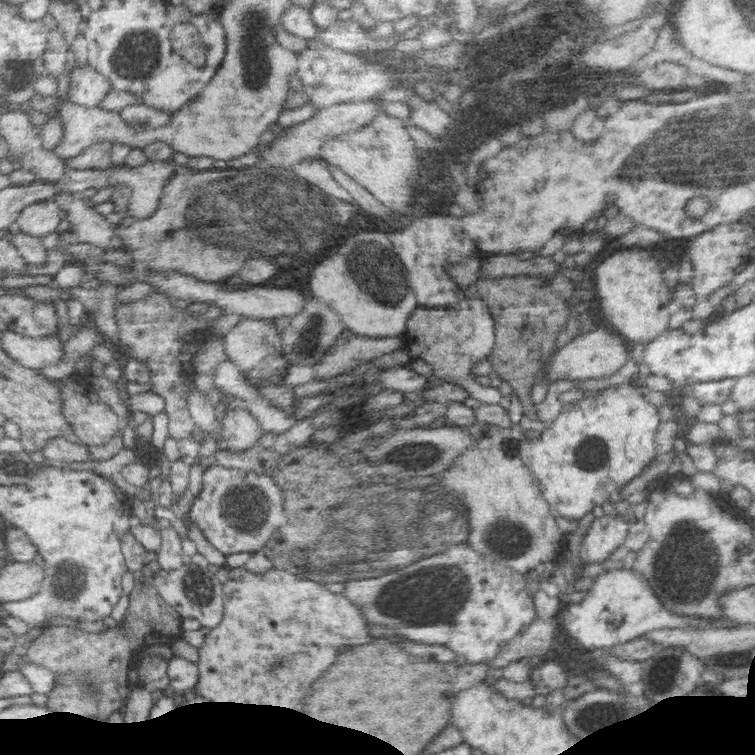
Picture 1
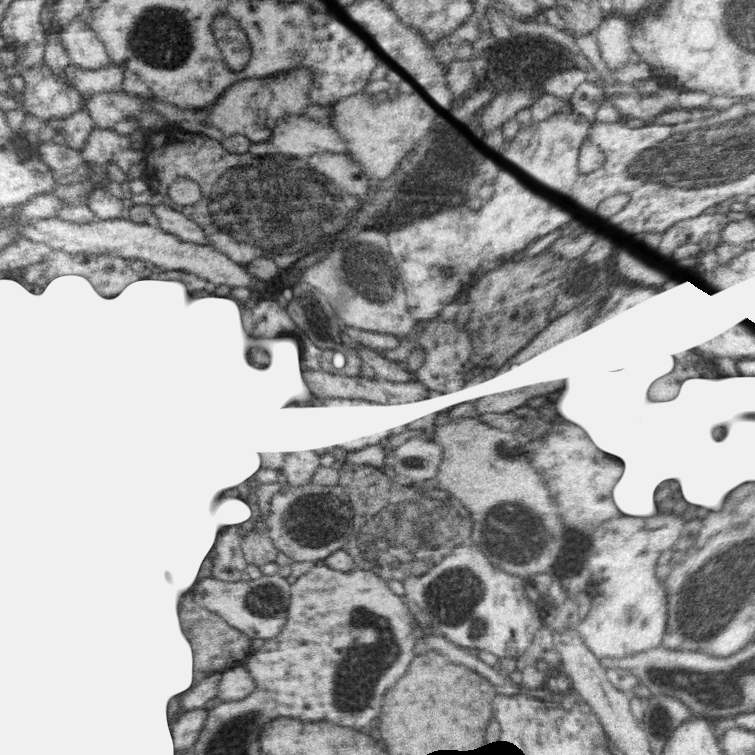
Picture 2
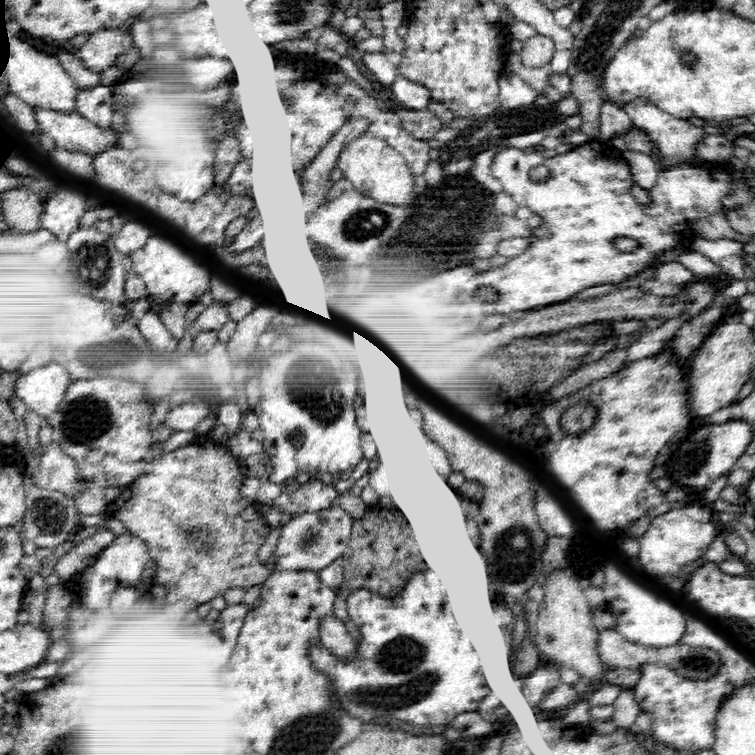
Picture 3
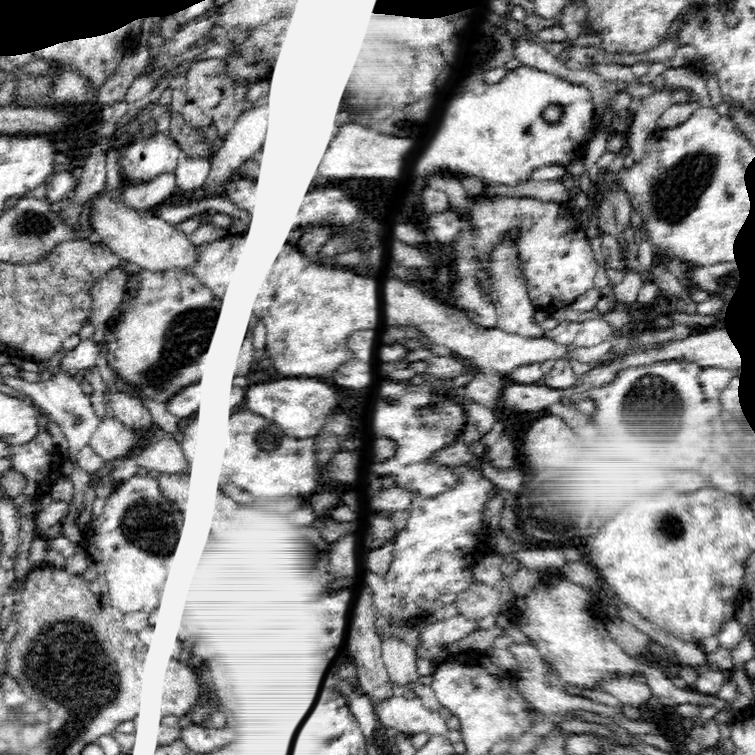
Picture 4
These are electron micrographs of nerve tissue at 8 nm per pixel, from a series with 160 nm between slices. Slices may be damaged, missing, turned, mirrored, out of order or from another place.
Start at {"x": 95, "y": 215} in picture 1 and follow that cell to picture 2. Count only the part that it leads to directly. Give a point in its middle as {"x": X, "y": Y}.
{"x": 170, "y": 222}

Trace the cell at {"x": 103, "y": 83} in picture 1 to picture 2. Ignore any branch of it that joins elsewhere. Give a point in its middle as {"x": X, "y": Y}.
{"x": 85, "y": 50}

